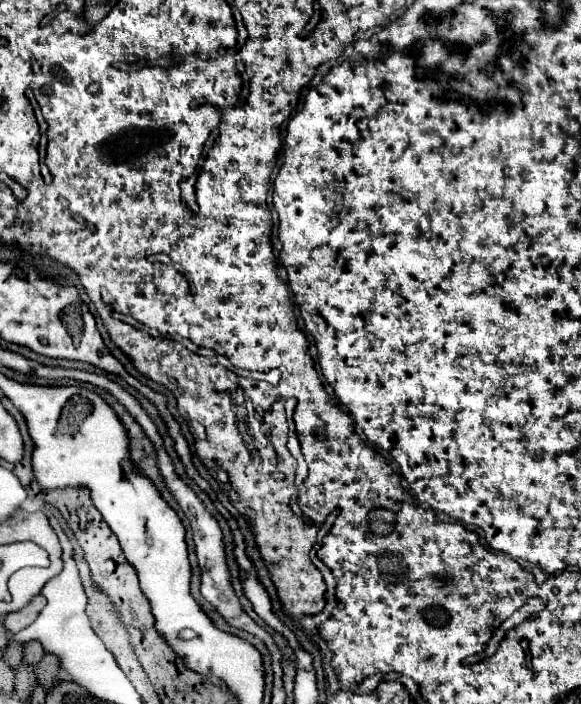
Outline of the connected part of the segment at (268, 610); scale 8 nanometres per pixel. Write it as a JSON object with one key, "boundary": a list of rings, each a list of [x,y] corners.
{"boundary":[[[246,580],[246,582],[244,582],[244,592],[246,592],[246,598],[254,604],[256,614],[258,614],[268,626],[272,626],[272,620],[280,620],[280,618],[272,612],[272,602],[270,602],[270,596],[268,596],[266,588],[264,588],[258,580]]]}

